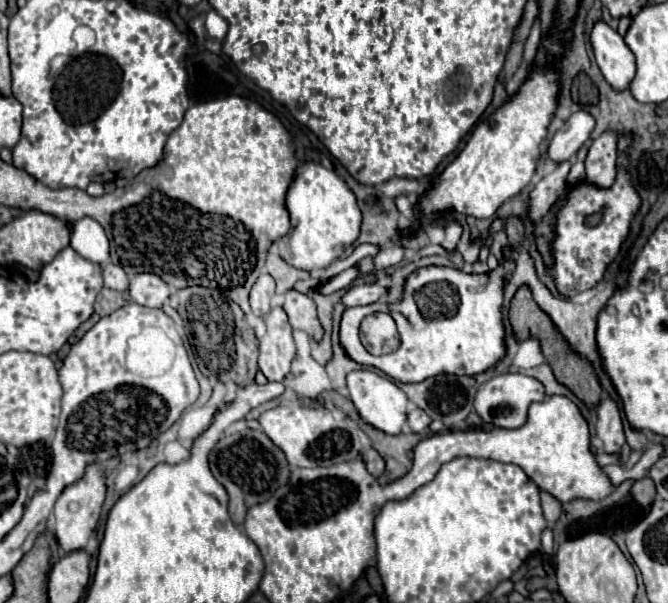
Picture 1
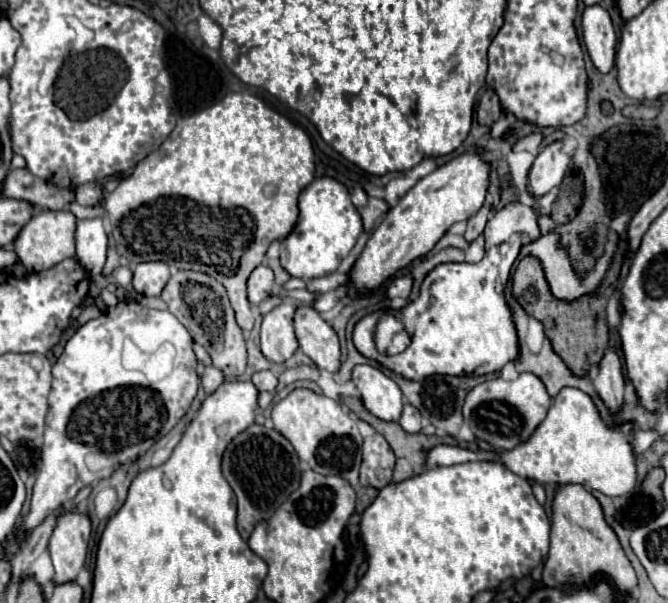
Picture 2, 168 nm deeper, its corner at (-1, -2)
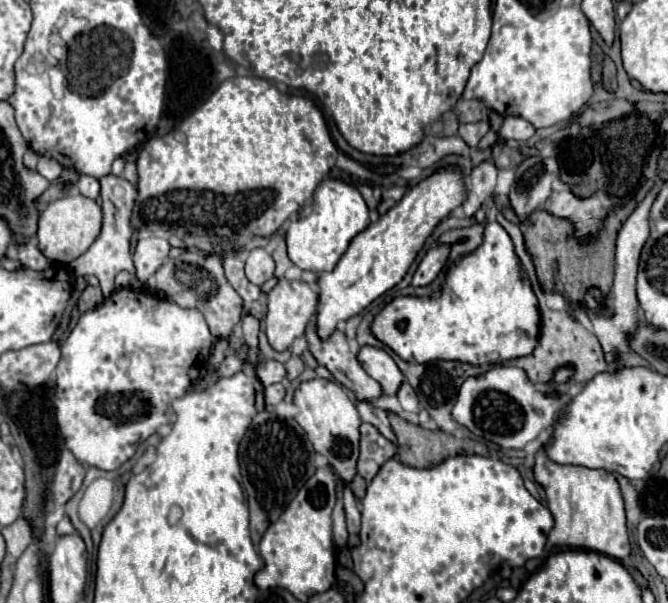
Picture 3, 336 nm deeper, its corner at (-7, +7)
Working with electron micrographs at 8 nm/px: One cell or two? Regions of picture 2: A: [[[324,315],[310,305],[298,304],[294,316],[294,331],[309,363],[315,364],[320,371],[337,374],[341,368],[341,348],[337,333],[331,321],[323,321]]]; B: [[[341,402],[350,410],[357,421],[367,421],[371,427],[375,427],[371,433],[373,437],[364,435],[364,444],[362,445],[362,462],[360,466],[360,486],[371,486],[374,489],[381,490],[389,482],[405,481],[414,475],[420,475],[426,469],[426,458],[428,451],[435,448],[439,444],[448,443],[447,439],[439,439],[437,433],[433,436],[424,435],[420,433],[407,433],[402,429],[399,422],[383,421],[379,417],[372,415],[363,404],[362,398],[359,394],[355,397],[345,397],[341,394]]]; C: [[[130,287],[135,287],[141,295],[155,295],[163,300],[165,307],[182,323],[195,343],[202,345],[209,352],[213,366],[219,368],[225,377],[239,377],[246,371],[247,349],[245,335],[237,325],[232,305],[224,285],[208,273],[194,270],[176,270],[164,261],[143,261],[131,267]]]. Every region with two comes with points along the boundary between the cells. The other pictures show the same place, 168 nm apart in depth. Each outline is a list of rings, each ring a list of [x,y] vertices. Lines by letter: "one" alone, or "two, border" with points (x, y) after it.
A: one
B: two, border (373, 433), (378, 432), (393, 451), (395, 466), (391, 475), (392, 481)
C: two, border (173, 271), (164, 285), (158, 298)

